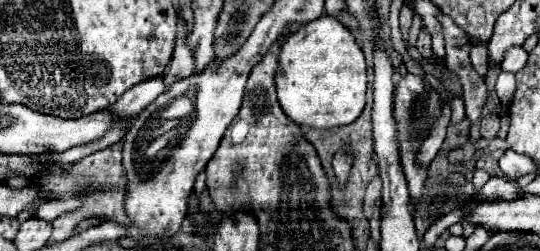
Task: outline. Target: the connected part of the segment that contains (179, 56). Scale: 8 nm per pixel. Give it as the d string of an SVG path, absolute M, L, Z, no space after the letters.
M182 26L178 40L176 40L176 48L174 48L174 56L164 72L164 80L166 80L166 88L170 88L174 82L188 78L194 72L194 50L188 48L188 28Z

